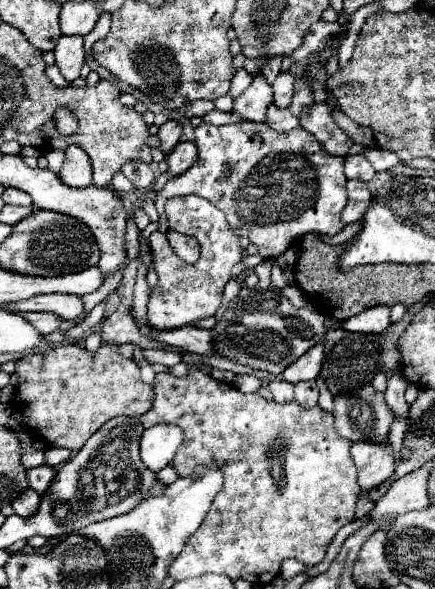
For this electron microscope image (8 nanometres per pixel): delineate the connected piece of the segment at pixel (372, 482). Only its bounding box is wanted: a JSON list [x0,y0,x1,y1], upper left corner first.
[351,442,395,490]

